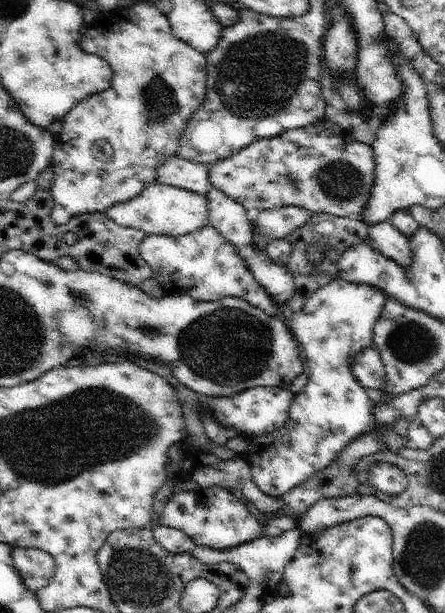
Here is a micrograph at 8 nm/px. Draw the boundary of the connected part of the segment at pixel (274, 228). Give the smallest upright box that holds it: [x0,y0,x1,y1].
[253,206,314,240]

